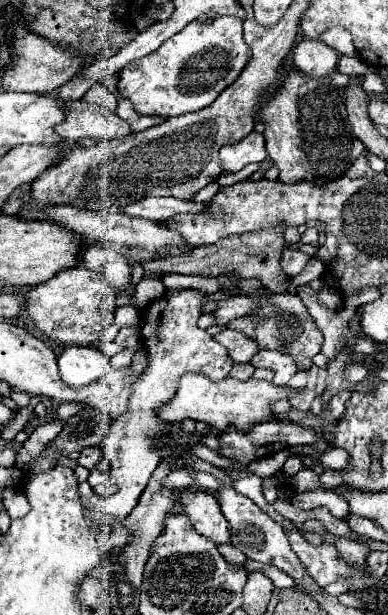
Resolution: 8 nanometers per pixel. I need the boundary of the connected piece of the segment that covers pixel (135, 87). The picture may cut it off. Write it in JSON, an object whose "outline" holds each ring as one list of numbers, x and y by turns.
{"outline":[[217,16,211,22,189,22,155,52,129,62,119,72,119,96,131,100,135,112,143,116,169,118,209,106,239,78,251,60,251,50,243,42,241,24,243,20,237,16]]}

